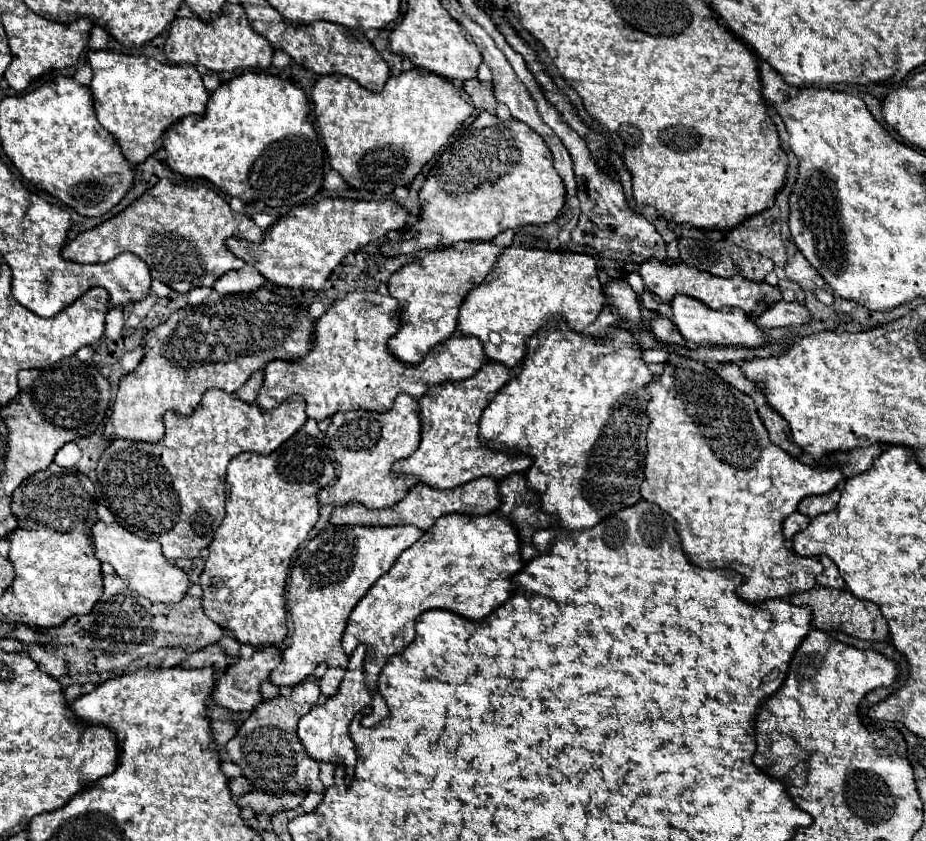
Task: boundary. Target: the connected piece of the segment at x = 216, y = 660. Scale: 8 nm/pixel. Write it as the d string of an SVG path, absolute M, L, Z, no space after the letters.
M213 645L213 647L206 647L201 651L190 654L178 666L184 668L216 666L217 669L222 670L234 661L231 659L227 660L226 655L226 652L219 645Z

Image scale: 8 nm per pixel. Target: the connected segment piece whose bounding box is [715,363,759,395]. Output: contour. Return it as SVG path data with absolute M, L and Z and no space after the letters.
M719 363L717 365L717 369L715 369L715 373L723 379L723 381L727 381L727 383L731 383L733 387L737 387L739 391L743 391L743 393L757 393L759 389L751 383L751 381L747 381L745 377L743 377L743 373L739 371L739 367L735 365L735 363Z

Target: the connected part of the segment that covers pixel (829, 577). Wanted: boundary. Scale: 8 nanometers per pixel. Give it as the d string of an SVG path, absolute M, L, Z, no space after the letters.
M821 555L819 557L819 561L823 563L823 567L825 567L825 571L817 577L817 583L819 585L823 585L823 587L835 587L835 589L845 589L845 581L843 581L843 577L839 575L839 571L837 571L837 567L833 565L833 561L831 559L827 559L825 555Z

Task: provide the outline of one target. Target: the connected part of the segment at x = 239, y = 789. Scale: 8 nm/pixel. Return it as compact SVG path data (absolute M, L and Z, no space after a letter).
M237 777L237 779L231 779L229 781L229 789L231 789L233 799L239 799L243 793L251 791L251 783L245 777Z

